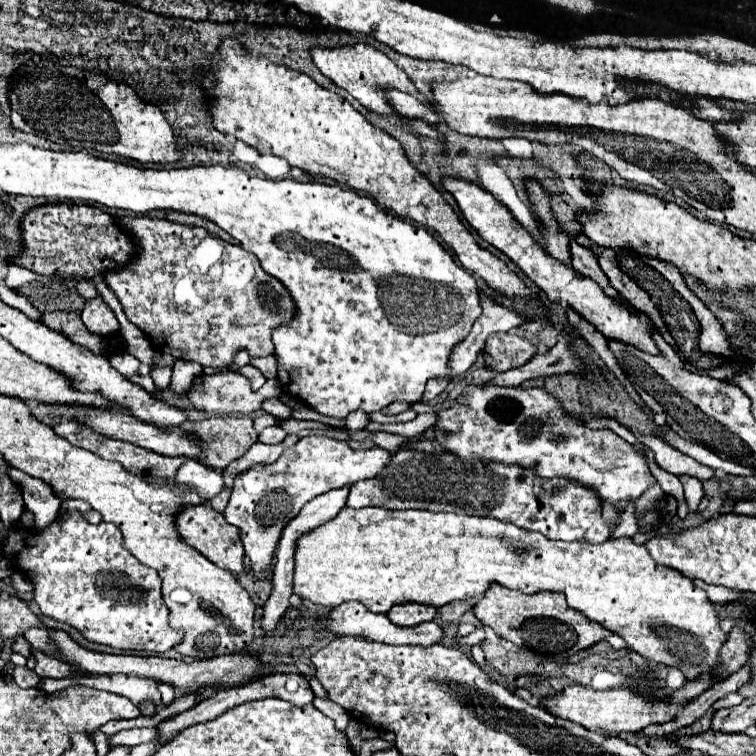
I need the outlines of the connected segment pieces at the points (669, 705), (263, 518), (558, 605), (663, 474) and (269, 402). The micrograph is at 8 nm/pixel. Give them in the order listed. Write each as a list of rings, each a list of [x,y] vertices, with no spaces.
[[[708,671],[704,675],[698,675],[696,679],[686,679],[680,689],[672,693],[672,699],[664,699],[664,703],[652,703],[652,699],[644,699],[642,695],[636,695],[628,689],[610,689],[610,691],[596,691],[584,685],[568,685],[562,693],[544,699],[542,707],[546,707],[552,715],[558,715],[562,719],[570,719],[574,723],[584,725],[590,731],[600,731],[604,735],[618,735],[620,731],[640,731],[654,723],[666,723],[674,721],[678,713],[700,693],[710,689],[714,685],[714,673]]]
[[[306,435],[292,449],[286,449],[278,457],[278,461],[274,461],[270,465],[252,465],[248,471],[238,473],[234,477],[232,499],[228,501],[228,507],[224,509],[224,517],[228,523],[236,525],[242,531],[240,537],[244,543],[244,551],[246,551],[250,567],[256,571],[256,577],[260,577],[260,579],[264,577],[262,573],[270,567],[270,559],[272,559],[272,553],[274,553],[276,543],[280,539],[280,531],[286,527],[286,523],[290,519],[294,519],[300,513],[304,503],[312,501],[314,497],[322,495],[330,489],[338,489],[344,485],[352,485],[360,479],[370,479],[370,477],[380,475],[380,471],[390,463],[390,459],[392,459],[392,453],[386,449],[380,449],[380,447],[354,451],[344,441],[336,441],[326,435]]]
[[[492,583],[486,595],[474,605],[474,615],[482,625],[494,629],[502,639],[512,641],[518,649],[554,659],[568,659],[570,655],[610,635],[610,631],[600,627],[600,623],[592,623],[592,619],[570,609],[564,595],[556,595],[548,591],[536,595],[524,595],[500,587],[498,583]]]
[[[648,461],[648,465],[650,465],[650,471],[656,475],[656,481],[658,481],[658,485],[662,487],[662,491],[664,491],[664,493],[670,493],[670,495],[678,501],[678,510],[676,515],[680,519],[684,519],[688,514],[688,507],[684,498],[682,483],[678,481],[678,477],[676,477],[676,475],[670,475],[668,471],[660,469],[656,463]]]
[[[266,399],[266,401],[262,403],[262,409],[268,411],[270,415],[274,415],[274,417],[280,417],[280,419],[292,419],[290,407],[288,407],[286,403],[282,403],[280,399]]]

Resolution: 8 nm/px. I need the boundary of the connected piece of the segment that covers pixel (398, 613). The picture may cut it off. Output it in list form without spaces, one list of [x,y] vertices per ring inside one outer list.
[[[416,602],[396,604],[396,607],[392,607],[392,611],[388,611],[388,619],[404,627],[432,621],[434,615],[436,615],[434,607],[424,607],[424,604]]]

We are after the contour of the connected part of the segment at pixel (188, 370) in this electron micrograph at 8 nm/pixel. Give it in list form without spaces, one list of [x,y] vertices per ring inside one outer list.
[[[178,359],[172,367],[172,381],[170,381],[170,389],[174,393],[186,395],[188,387],[192,385],[192,379],[196,379],[196,375],[200,375],[204,369],[198,363],[190,363],[190,361],[182,361]]]

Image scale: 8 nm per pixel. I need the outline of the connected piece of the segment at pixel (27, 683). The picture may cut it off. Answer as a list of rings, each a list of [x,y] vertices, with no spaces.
[[[14,667],[12,675],[14,675],[14,681],[20,683],[20,687],[34,687],[40,683],[40,677],[26,667]]]

